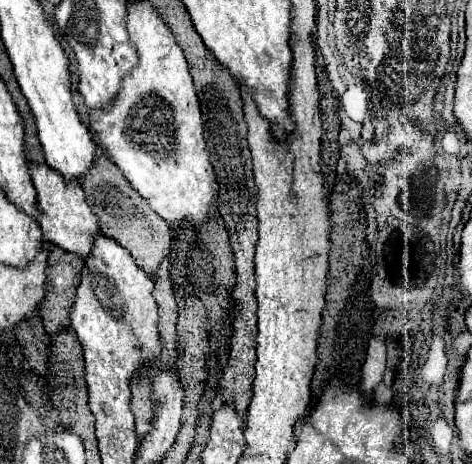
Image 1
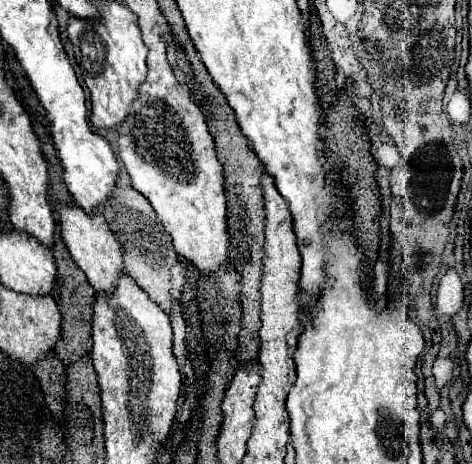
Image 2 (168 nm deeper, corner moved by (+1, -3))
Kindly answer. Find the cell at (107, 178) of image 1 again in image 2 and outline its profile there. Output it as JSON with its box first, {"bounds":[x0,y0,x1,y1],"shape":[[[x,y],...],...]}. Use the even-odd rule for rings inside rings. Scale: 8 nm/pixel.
{"bounds":[100,187,178,313],"shape":[[[116,187],[114,197],[108,199],[108,203],[104,203],[100,207],[102,215],[106,217],[110,229],[114,231],[114,235],[118,237],[118,241],[122,243],[124,249],[124,265],[128,275],[136,281],[136,285],[148,293],[148,297],[160,305],[162,311],[170,313],[172,309],[172,295],[170,295],[170,269],[172,265],[178,261],[178,253],[172,245],[170,237],[158,237],[158,235],[170,235],[166,233],[164,225],[158,221],[152,205],[148,203],[148,199],[138,193],[132,187]]]}

